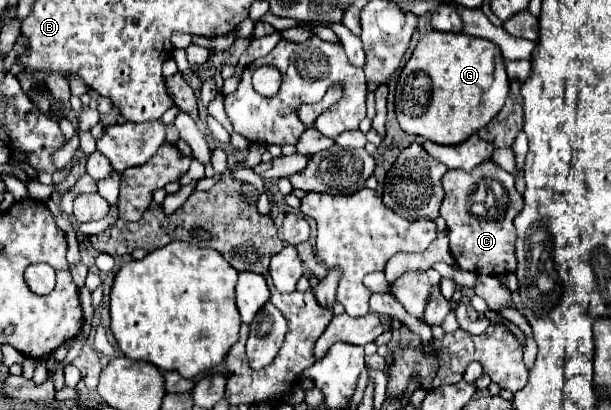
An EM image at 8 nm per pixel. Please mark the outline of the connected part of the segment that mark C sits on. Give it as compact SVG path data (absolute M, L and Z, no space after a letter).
M484 161L472 171L446 171L442 177L446 191L440 217L450 229L450 253L460 269L484 275L506 275L516 271L516 231L514 217L522 209L522 195L514 187L514 177L494 161Z

